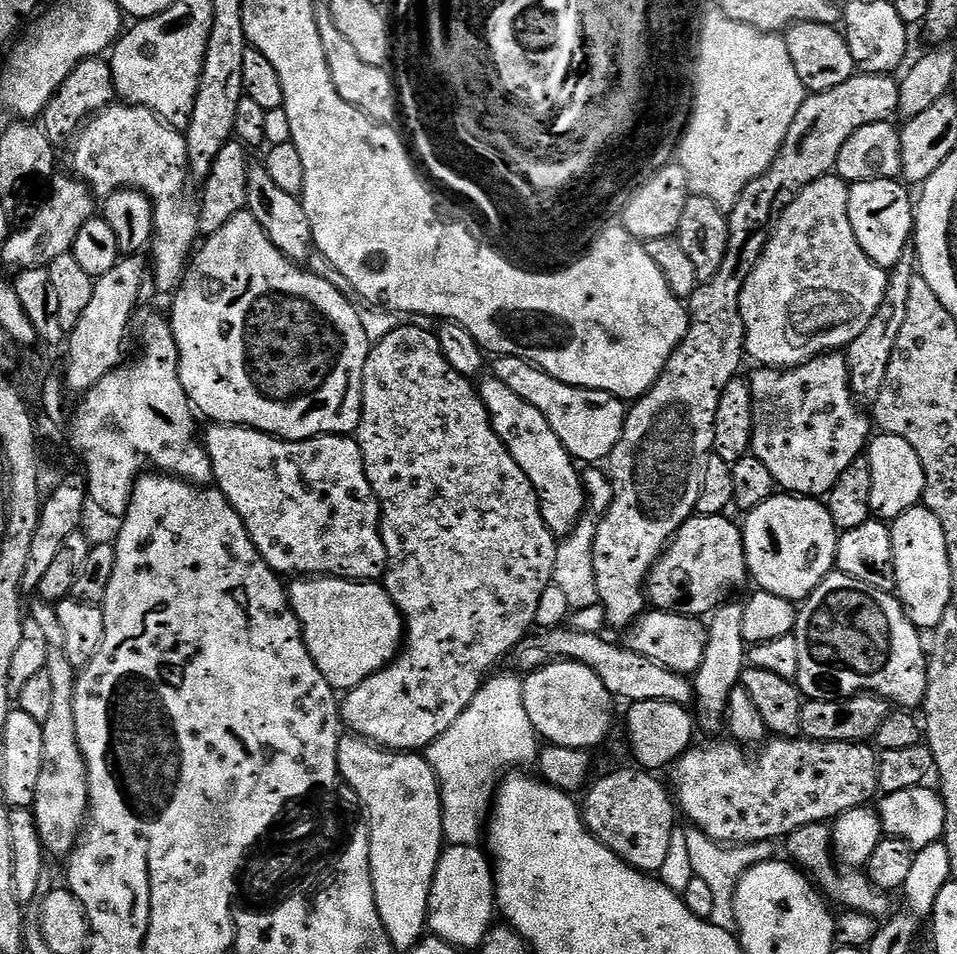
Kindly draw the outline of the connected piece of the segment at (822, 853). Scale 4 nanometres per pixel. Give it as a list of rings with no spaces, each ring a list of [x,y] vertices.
[[[827,823],[802,826],[798,831],[787,837],[786,844],[788,844],[789,852],[787,855],[815,881],[819,891],[833,905],[844,904],[840,906],[853,912],[865,912],[877,918],[884,918],[889,915],[889,897],[880,889],[875,888],[863,871],[841,870],[838,867],[832,851],[832,829]]]

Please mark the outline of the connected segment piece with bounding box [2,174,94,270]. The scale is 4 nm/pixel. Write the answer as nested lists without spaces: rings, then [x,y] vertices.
[[[57,175],[51,181],[52,193],[45,198],[44,205],[29,218],[28,225],[25,228],[17,227],[12,235],[3,241],[4,260],[10,267],[16,268],[15,270],[47,268],[50,262],[54,262],[54,258],[71,252],[74,238],[78,238],[78,230],[82,230],[82,226],[86,226],[86,222],[93,219],[92,189],[75,175],[67,175]]]

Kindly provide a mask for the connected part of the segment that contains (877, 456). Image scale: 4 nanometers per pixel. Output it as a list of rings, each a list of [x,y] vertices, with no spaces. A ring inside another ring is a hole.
[[[873,435],[866,455],[870,466],[870,510],[875,519],[894,521],[923,501],[926,474],[922,470],[922,462],[918,462],[918,454],[914,454],[914,446],[910,446],[906,438]]]

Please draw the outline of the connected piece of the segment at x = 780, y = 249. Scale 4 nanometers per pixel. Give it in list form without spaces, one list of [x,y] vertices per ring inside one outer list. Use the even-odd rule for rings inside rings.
[[[835,174],[818,178],[818,182],[810,182],[810,186],[806,186],[806,190],[802,190],[802,194],[798,194],[798,198],[794,198],[794,202],[790,202],[790,206],[786,206],[786,210],[776,224],[776,229],[772,231],[770,242],[758,258],[750,278],[746,278],[740,295],[740,313],[744,323],[744,350],[751,359],[753,356],[757,360],[755,362],[757,365],[765,368],[797,368],[799,364],[805,364],[807,360],[812,360],[816,356],[847,349],[848,344],[854,342],[854,338],[858,338],[858,334],[862,334],[862,330],[866,330],[866,326],[870,326],[874,314],[878,314],[878,306],[882,306],[882,298],[888,289],[888,272],[879,268],[866,254],[866,250],[862,250],[862,246],[858,246],[858,238],[854,238],[854,226],[850,226],[850,214],[848,213],[849,187],[845,180]]]

